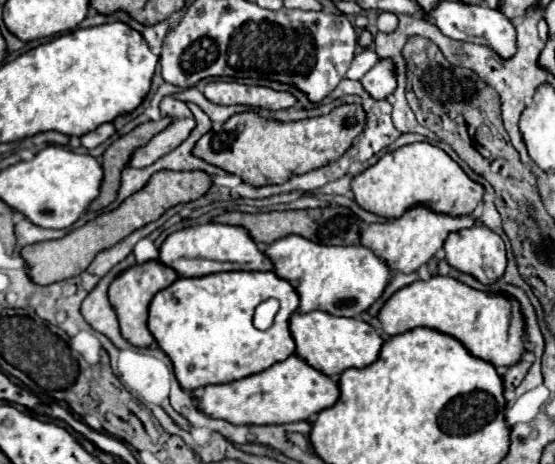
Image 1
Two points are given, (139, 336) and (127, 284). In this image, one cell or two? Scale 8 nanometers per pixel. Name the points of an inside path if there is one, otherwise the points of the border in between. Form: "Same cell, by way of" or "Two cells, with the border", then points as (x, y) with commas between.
Same cell, by way of (134, 309)

